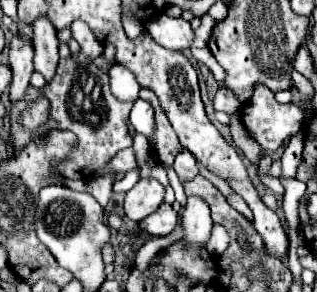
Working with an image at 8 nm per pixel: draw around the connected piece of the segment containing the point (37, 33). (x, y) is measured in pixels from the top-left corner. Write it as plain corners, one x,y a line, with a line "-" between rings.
46,16
36,18
32,24
34,28
34,48
36,48
36,58
34,58
34,68
46,78
52,80
52,74
56,72
58,66
58,38
56,38
56,28

